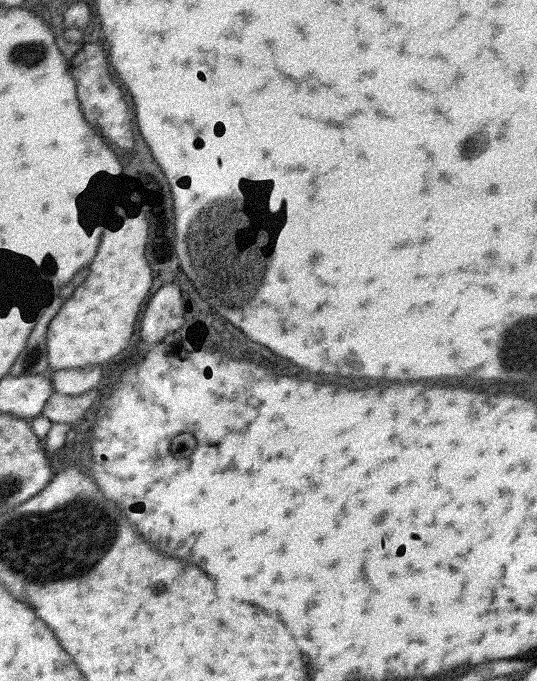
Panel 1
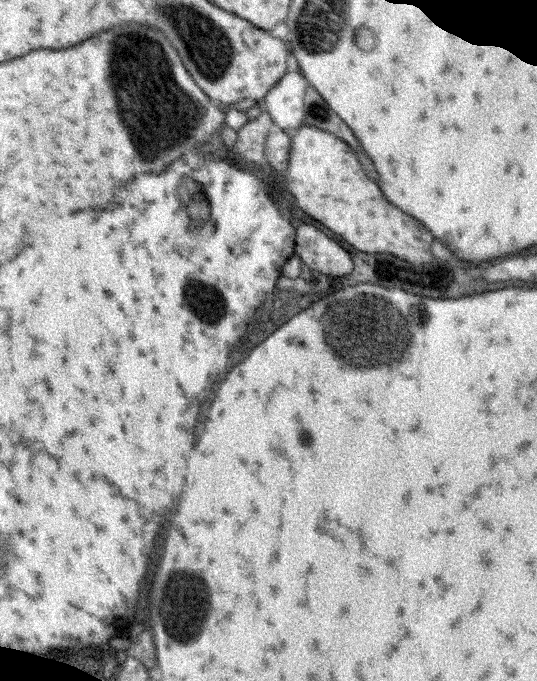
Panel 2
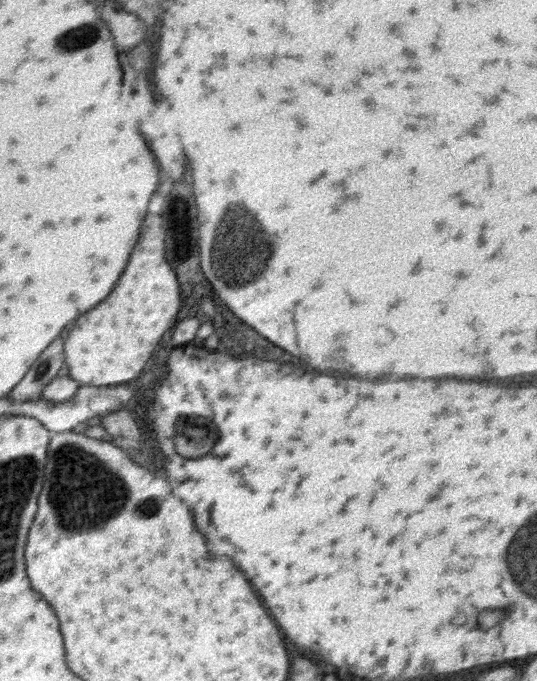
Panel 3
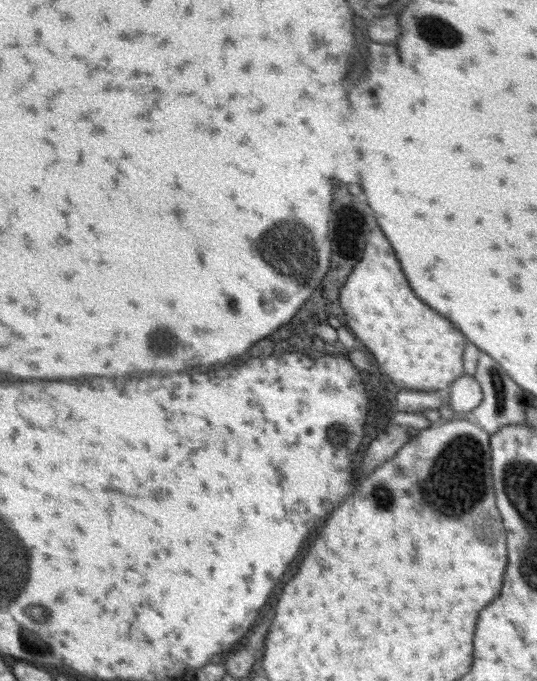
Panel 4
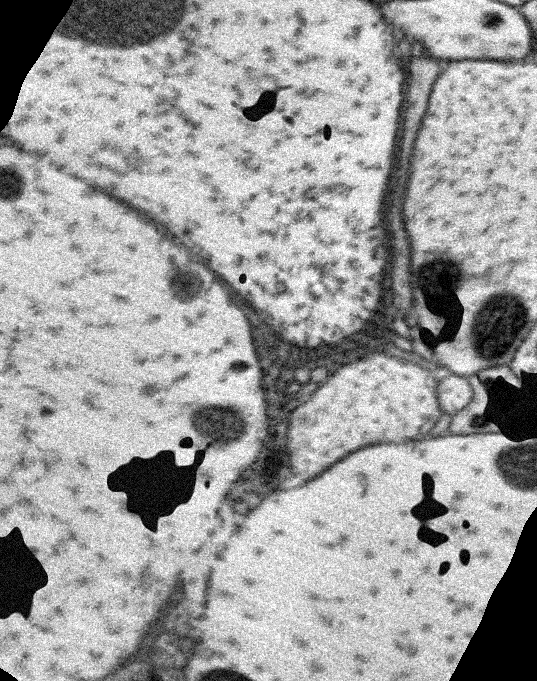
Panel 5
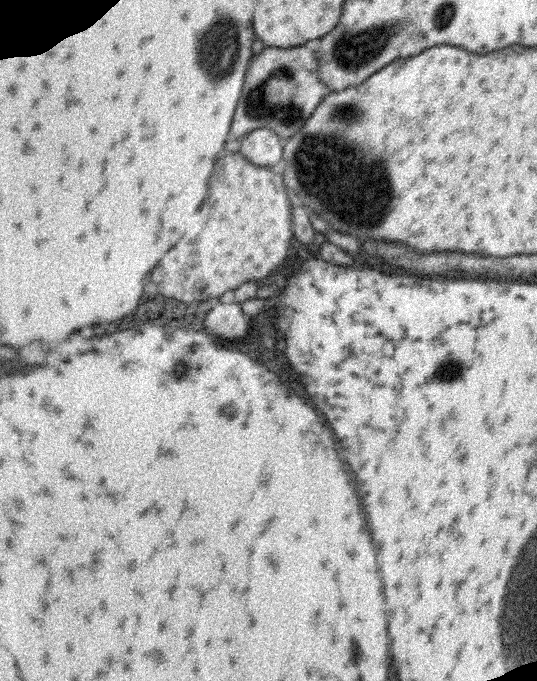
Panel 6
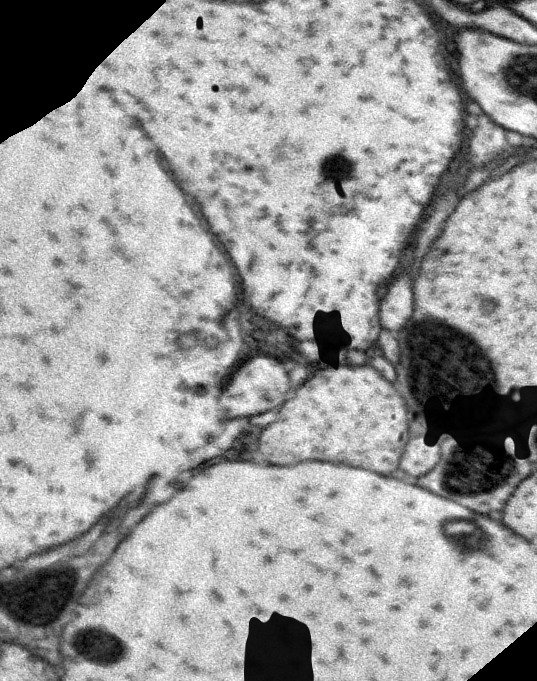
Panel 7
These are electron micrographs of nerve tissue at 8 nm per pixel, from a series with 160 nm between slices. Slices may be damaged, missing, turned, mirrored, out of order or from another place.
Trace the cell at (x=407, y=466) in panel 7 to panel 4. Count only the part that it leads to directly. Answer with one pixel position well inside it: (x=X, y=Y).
(x=465, y=394)

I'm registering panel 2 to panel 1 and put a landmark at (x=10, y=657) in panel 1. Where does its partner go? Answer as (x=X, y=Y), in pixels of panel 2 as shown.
(x=43, y=0)

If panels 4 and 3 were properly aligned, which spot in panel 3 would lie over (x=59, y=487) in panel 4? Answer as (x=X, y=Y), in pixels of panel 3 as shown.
(x=477, y=487)

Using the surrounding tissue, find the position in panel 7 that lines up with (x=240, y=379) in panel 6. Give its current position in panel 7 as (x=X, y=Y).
(x=225, y=348)

